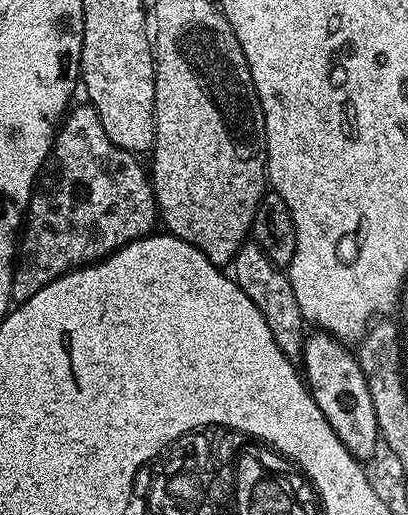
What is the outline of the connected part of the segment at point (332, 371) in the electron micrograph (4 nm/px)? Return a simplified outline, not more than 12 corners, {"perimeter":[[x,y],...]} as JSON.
{"perimeter":[[320,329],[300,362],[310,397],[356,459],[379,442],[358,356]]}

